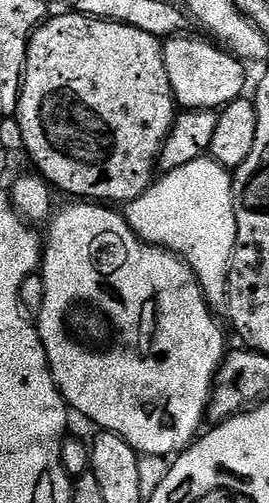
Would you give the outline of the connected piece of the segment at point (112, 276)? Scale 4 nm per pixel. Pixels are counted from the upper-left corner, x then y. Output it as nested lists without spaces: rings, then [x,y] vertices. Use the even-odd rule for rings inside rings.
[[[78,200],[70,205],[74,206],[64,207],[51,220],[46,234],[44,230],[40,263],[40,275],[44,284],[44,306],[40,309],[36,325],[40,340],[44,344],[44,352],[48,356],[54,383],[73,413],[75,410],[76,413],[83,414],[88,421],[95,422],[99,431],[119,434],[133,450],[138,451],[139,455],[177,455],[191,445],[203,429],[206,406],[210,402],[210,390],[214,387],[214,377],[218,375],[222,360],[228,353],[226,334],[222,331],[221,324],[214,319],[217,318],[215,311],[211,310],[210,305],[203,298],[198,277],[194,275],[194,269],[187,264],[185,258],[178,257],[162,246],[153,246],[151,242],[138,238],[136,232],[132,232],[132,228],[126,222],[125,213],[118,211],[117,214],[114,211],[117,209],[109,205],[91,204],[86,200]]]

